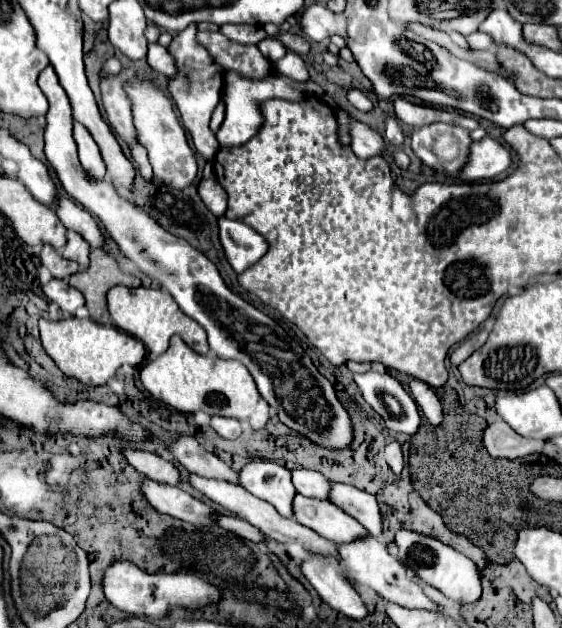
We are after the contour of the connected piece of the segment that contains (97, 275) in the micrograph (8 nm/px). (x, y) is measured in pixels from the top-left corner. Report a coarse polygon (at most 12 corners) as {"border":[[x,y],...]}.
{"border":[[91,250],[89,268],[69,284],[85,296],[91,318],[109,324],[105,300],[117,284],[137,288],[141,280],[123,274],[115,258]]}

